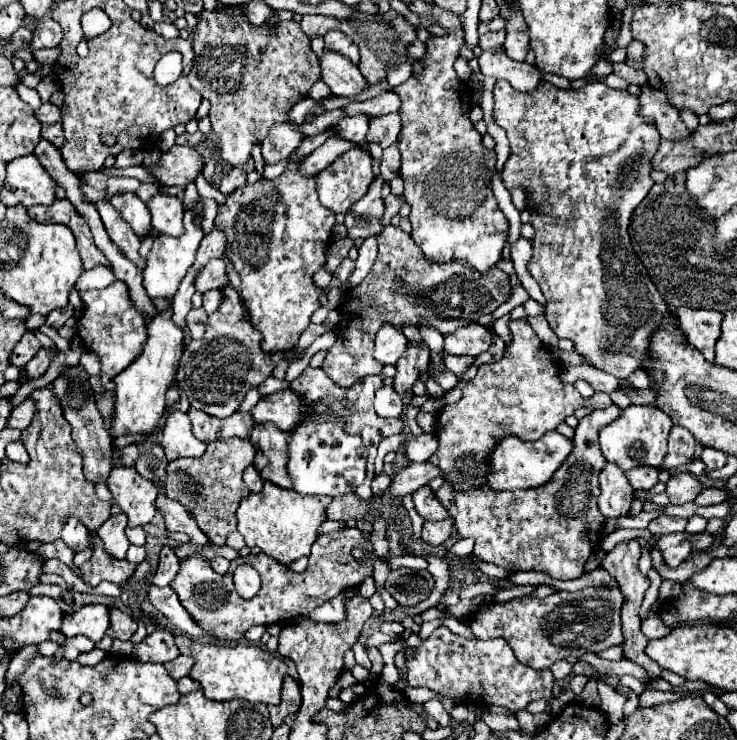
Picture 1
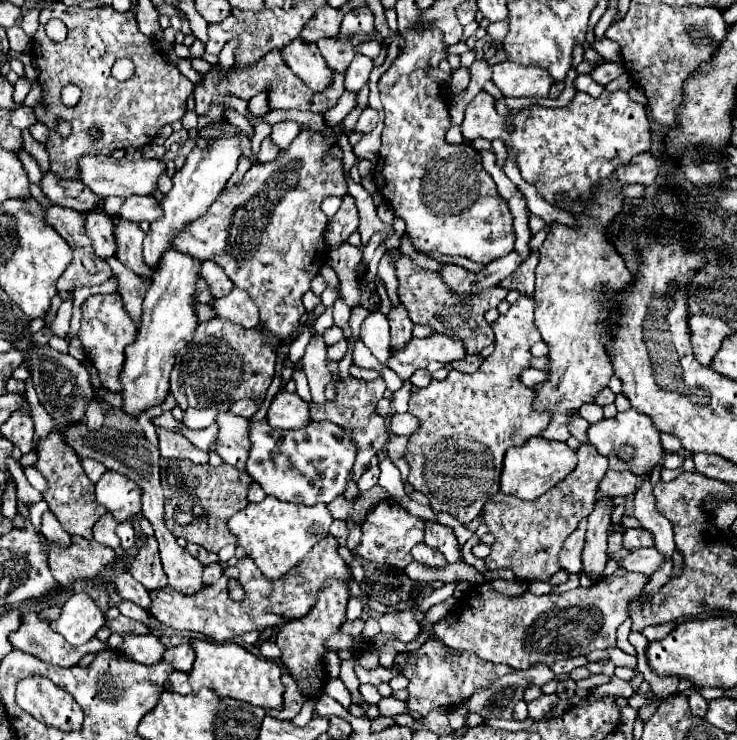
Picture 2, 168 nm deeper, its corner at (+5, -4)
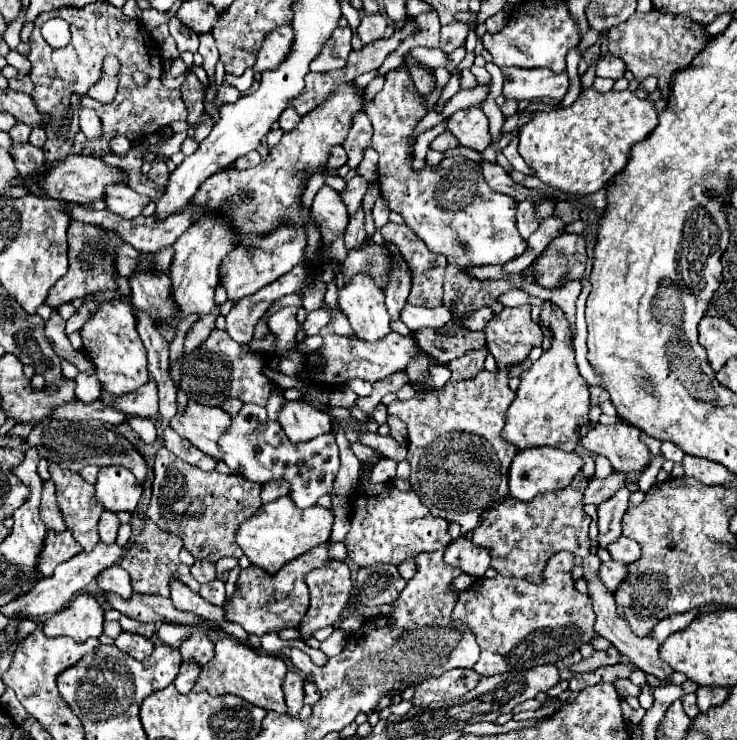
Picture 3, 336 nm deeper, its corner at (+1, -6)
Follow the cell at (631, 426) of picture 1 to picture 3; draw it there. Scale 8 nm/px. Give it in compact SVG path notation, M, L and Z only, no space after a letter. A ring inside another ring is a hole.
M626 421L594 425L582 437L582 445L588 451L604 455L612 463L614 471L622 473L640 473L652 459L648 445L640 441L640 429Z

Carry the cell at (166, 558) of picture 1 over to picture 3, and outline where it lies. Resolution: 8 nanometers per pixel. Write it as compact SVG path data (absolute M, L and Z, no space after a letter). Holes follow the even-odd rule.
M150 519L146 521L142 533L134 539L132 545L128 545L122 561L120 561L120 567L126 569L130 573L130 579L132 579L132 587L136 593L148 593L148 595L164 595L168 597L170 595L170 589L168 589L168 583L174 575L182 577L184 583L188 583L192 587L192 591L198 591L200 585L196 583L194 577L190 577L190 569L180 563L178 559L178 553L182 549L182 539L178 539L176 535L168 535L166 531L160 531Z

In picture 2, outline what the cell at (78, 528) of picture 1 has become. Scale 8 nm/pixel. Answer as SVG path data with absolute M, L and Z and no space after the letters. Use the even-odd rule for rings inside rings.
M46 511L42 515L42 527L40 531L44 533L44 537L52 543L58 543L60 547L68 547L70 545L70 535L62 529L62 525L58 523L58 519L54 517L52 511Z

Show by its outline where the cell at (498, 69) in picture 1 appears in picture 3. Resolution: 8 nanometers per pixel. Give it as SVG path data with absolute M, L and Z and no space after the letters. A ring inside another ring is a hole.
M502 67L502 75L504 75L504 97L506 99L562 99L568 91L568 75L556 75L552 71L544 71L544 69L536 69L536 71L528 71L522 67Z

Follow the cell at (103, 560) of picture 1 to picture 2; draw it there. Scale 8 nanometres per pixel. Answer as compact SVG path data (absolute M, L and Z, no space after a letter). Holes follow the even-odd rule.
M72 537L72 545L68 549L58 545L50 547L48 565L56 581L62 587L68 587L74 581L92 579L114 559L116 553L110 547L104 547L96 541L86 541L82 537Z

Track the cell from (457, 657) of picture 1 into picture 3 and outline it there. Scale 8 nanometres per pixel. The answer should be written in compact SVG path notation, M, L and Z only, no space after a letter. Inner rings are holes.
M452 669L446 671L440 677L426 679L416 685L416 693L412 699L412 705L416 707L428 707L430 703L452 700L452 695L466 695L472 691L482 675L478 675L474 669Z

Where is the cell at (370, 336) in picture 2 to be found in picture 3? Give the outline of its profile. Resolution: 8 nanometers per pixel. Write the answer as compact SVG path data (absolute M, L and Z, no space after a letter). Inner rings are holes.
M356 275L350 285L342 287L340 299L338 299L338 309L342 309L354 329L354 335L364 339L364 341L380 341L384 339L392 329L390 329L390 315L384 303L384 291L368 277L368 275Z

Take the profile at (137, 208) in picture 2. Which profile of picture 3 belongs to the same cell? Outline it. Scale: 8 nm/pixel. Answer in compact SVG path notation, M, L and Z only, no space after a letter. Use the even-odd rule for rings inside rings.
M110 187L106 195L106 203L108 203L108 211L120 215L122 219L132 219L144 211L150 199L146 195L132 191L130 187Z

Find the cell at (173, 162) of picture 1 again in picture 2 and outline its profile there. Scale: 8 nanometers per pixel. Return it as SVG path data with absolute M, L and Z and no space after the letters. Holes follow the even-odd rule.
M84 155L78 159L80 181L98 197L130 197L130 195L150 195L156 189L158 175L166 171L166 163L158 159L114 159L112 155L98 157L98 155Z

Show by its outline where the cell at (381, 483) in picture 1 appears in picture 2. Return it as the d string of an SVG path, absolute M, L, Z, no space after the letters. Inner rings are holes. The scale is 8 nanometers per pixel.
M372 465L364 471L364 475L358 479L358 489L364 493L368 489L372 489L376 483L378 483L378 475L380 475L380 469L378 465Z

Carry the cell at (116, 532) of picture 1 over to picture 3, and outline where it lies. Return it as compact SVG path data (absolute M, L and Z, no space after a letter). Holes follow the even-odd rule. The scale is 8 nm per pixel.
M104 511L98 523L98 533L100 533L100 541L106 545L114 545L116 543L116 533L118 533L120 521L116 517L116 513L108 513Z

